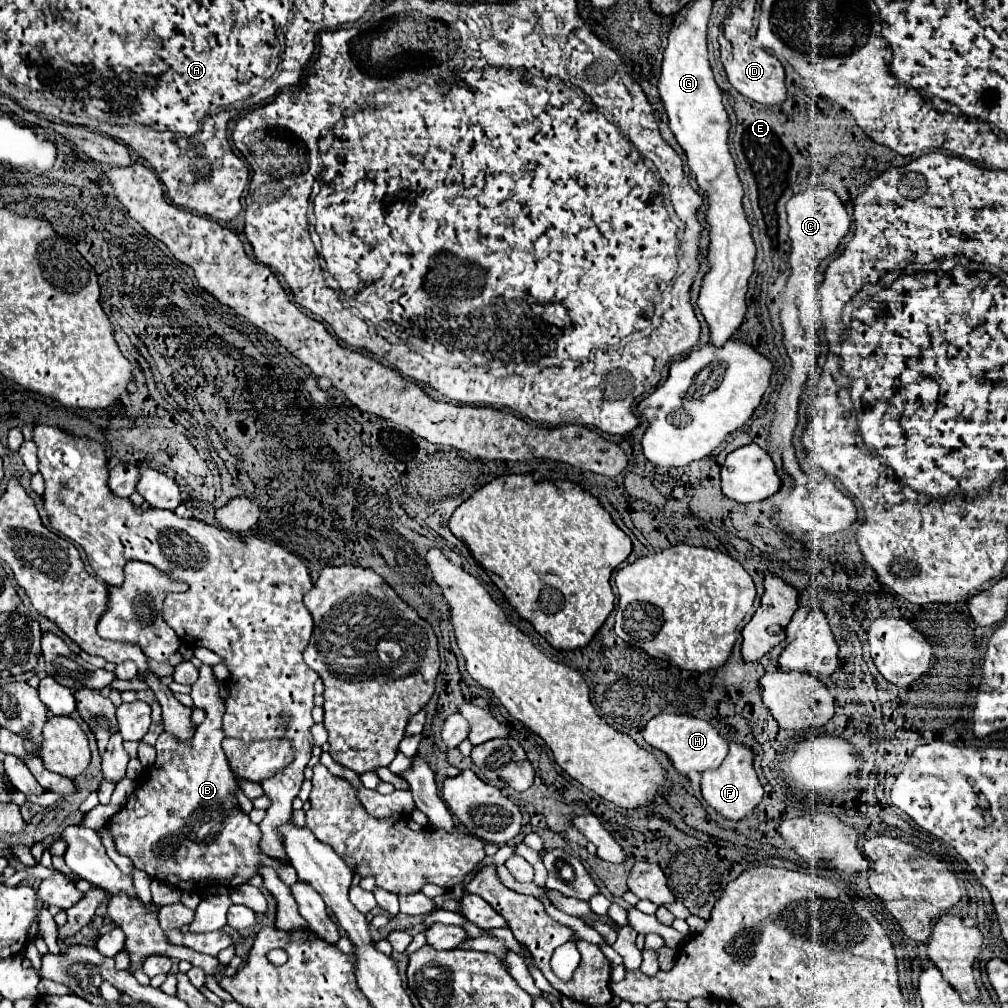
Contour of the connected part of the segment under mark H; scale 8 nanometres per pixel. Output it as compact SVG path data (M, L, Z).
M662 712L646 724L646 728L642 730L642 736L650 746L666 752L670 756L674 768L680 774L714 770L724 762L724 758L728 754L728 740L724 736L720 736L720 732L708 720L686 716L686 714Z

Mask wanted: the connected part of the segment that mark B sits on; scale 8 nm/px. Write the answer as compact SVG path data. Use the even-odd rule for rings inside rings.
M200 666L200 678L192 686L190 696L194 707L203 709L206 718L188 742L176 740L168 732L160 734L156 742L156 762L144 772L146 778L136 786L126 806L108 822L116 850L128 856L138 870L180 890L200 892L202 888L218 884L236 888L258 874L262 864L274 866L286 886L296 884L298 878L292 866L260 854L260 828L250 822L248 814L244 814L236 802L240 784L220 746L224 738L222 716L226 702L218 694L212 666ZM188 826L194 826L194 840L188 836Z

